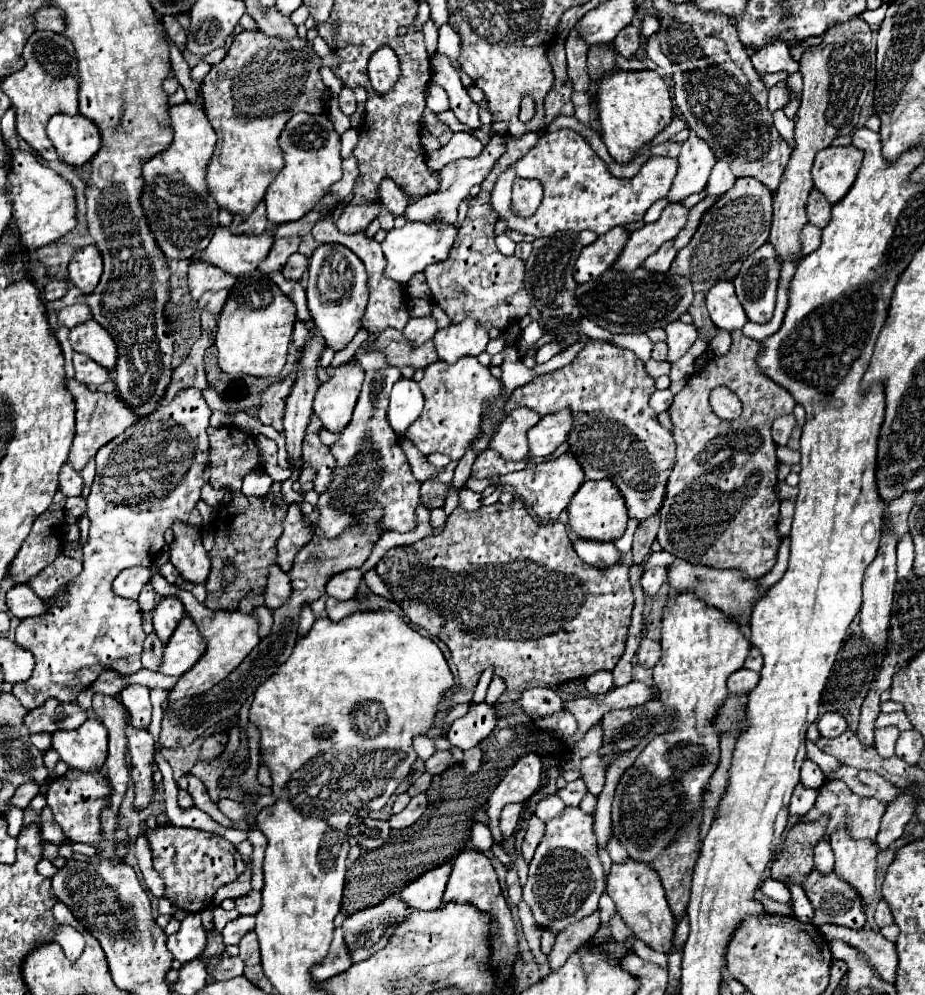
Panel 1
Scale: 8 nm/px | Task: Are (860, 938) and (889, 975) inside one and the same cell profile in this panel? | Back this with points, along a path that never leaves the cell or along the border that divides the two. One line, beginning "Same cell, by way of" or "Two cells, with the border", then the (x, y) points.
Same cell, by way of (879, 958)

